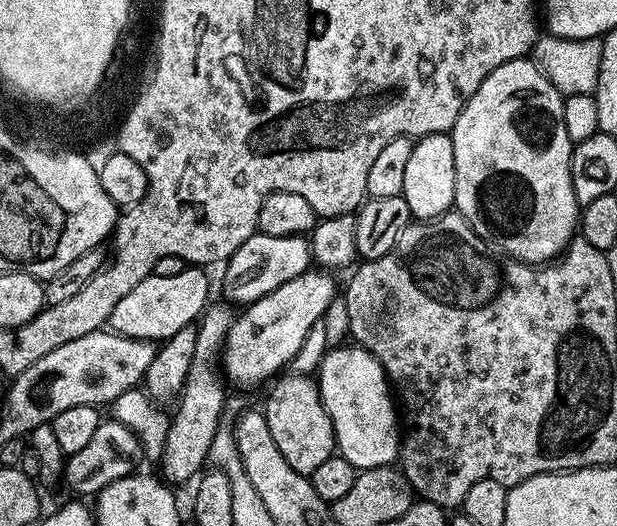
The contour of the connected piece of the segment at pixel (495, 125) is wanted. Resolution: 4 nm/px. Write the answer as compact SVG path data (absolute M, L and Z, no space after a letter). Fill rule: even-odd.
M525 56L518 60L510 60L506 64L494 68L494 72L490 72L490 76L486 76L486 80L482 80L478 92L474 92L474 96L470 96L470 100L462 108L458 120L450 131L454 148L454 176L456 177L455 209L466 220L466 224L470 224L470 228L474 228L476 235L483 242L488 243L489 247L495 248L501 255L516 258L519 262L543 264L553 261L563 254L564 249L578 234L582 207L574 196L574 184L570 172L574 144L570 140L570 136L566 136L566 120L562 120L564 99L565 95L557 92L554 84L550 84L550 80L546 80L546 76L539 70L531 57Z

